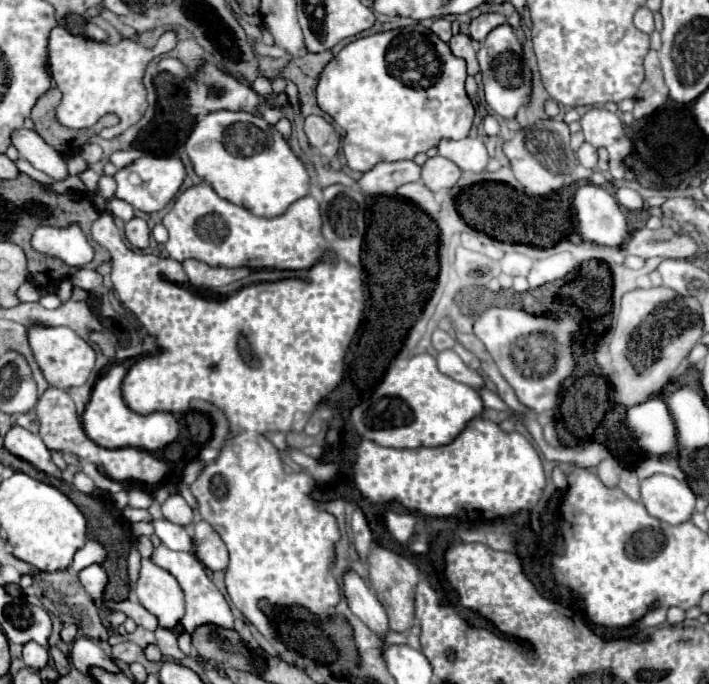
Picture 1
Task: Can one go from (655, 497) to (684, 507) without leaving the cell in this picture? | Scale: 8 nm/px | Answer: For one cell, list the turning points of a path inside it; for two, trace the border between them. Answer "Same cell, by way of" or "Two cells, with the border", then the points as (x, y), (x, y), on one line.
Same cell, by way of (669, 503)

